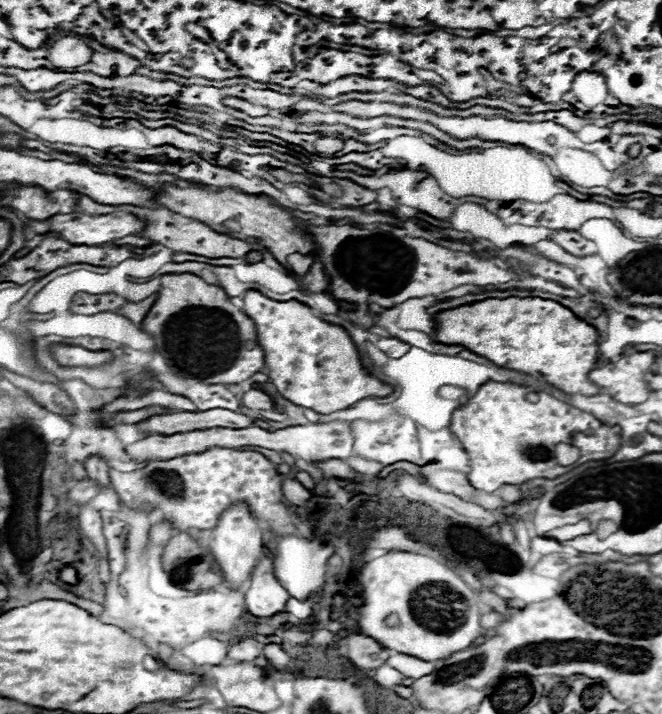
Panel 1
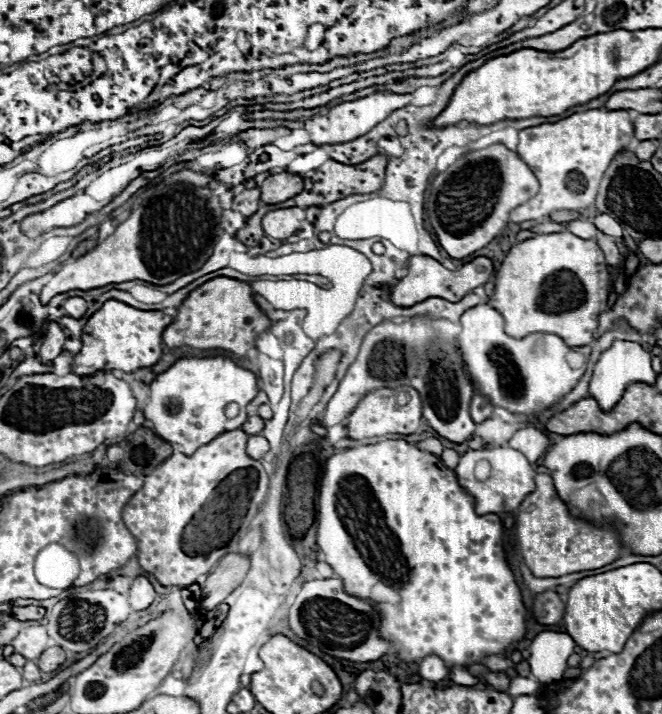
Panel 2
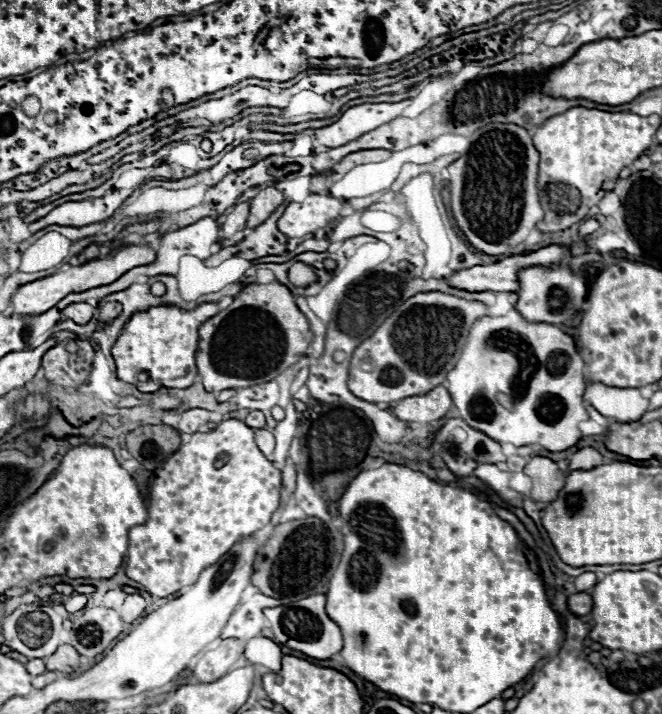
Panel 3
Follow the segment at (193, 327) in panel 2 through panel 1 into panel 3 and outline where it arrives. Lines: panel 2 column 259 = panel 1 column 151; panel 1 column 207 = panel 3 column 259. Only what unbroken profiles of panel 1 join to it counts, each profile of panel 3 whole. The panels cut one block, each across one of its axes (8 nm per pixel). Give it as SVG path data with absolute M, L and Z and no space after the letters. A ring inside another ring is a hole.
M276 280L244 286L228 308L200 326L198 336L196 368L208 392L268 382L298 362L312 342L306 316L294 304L290 290Z

